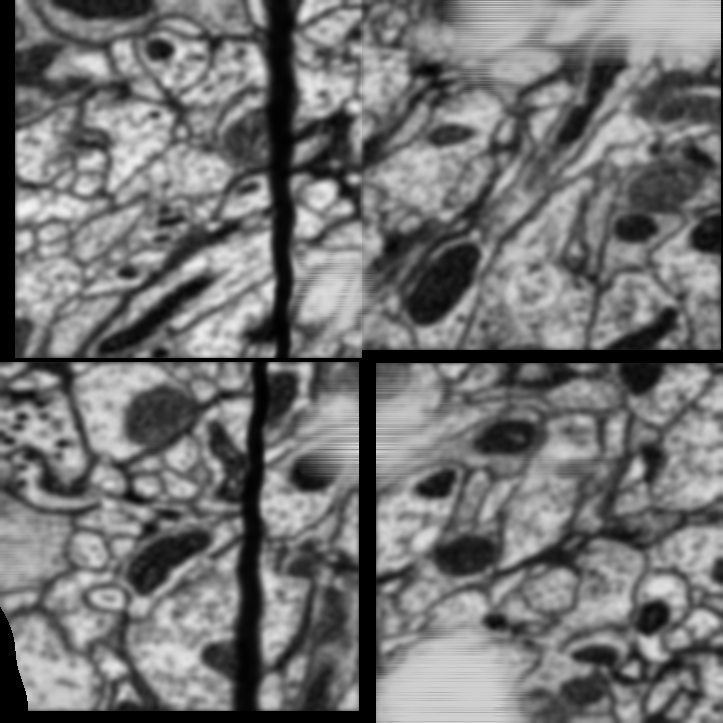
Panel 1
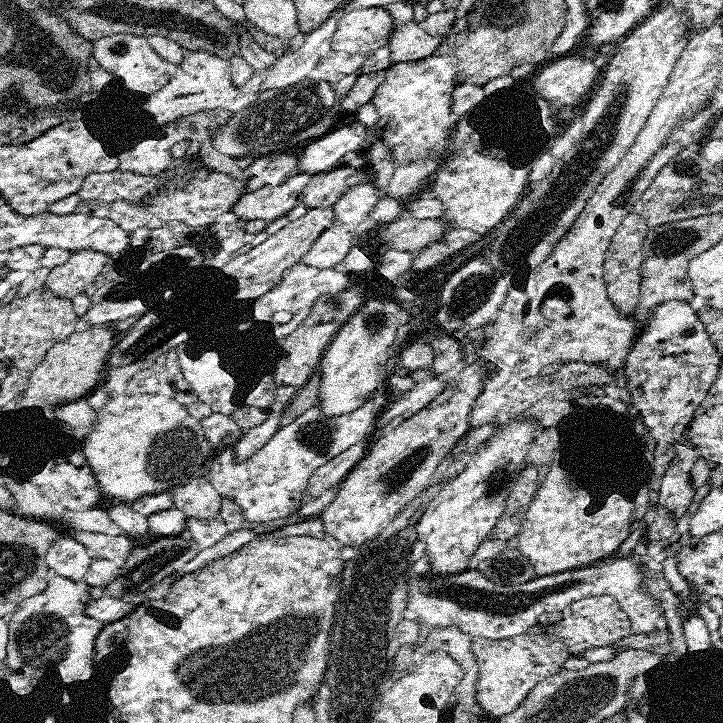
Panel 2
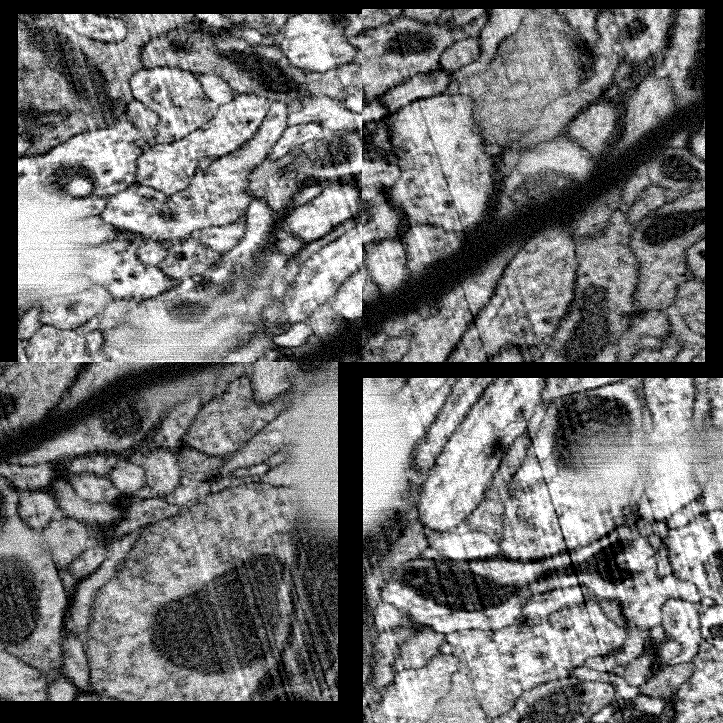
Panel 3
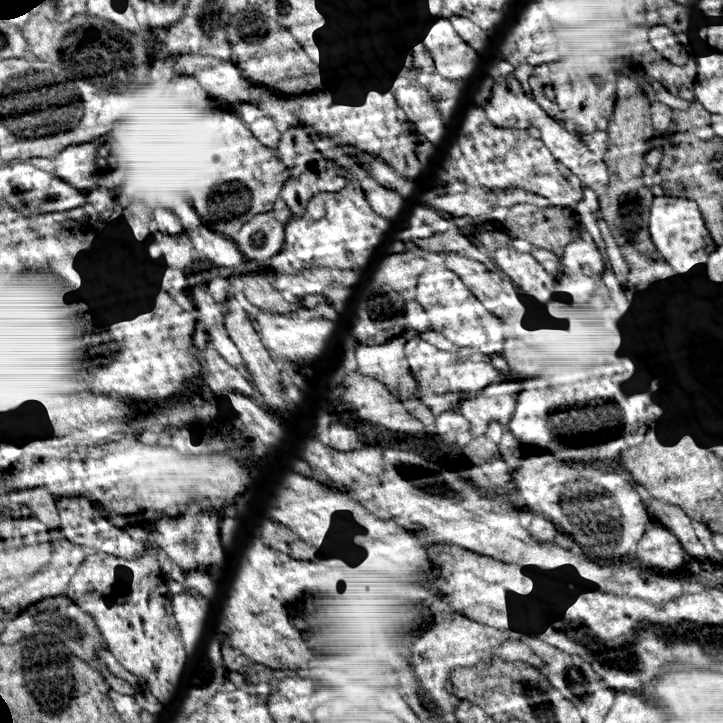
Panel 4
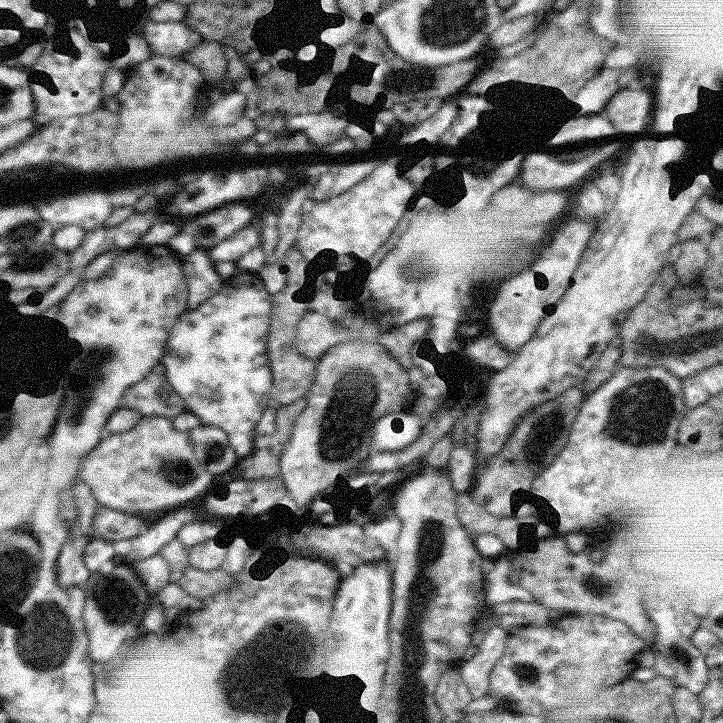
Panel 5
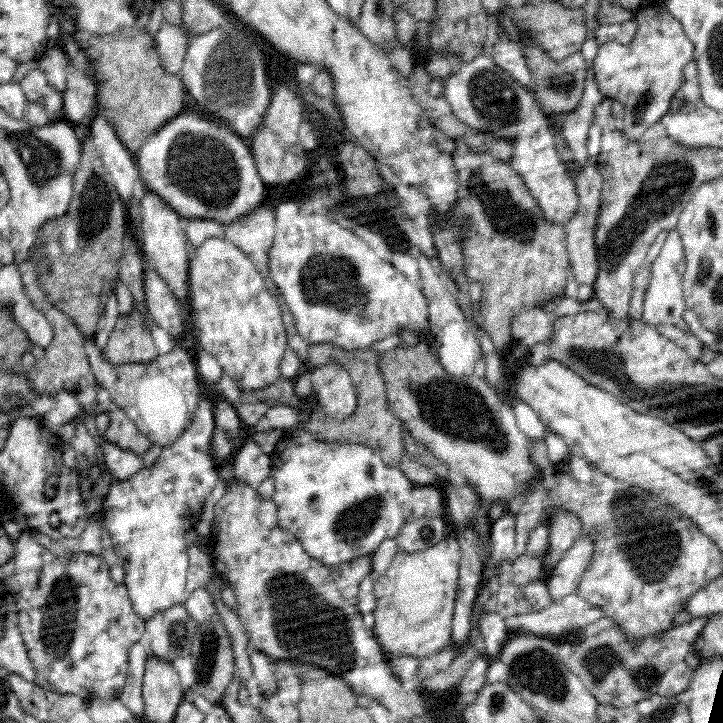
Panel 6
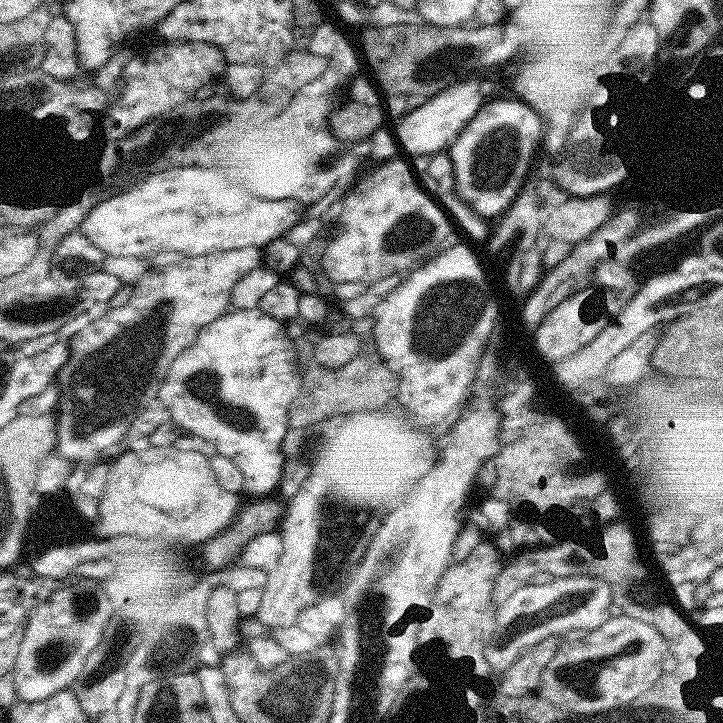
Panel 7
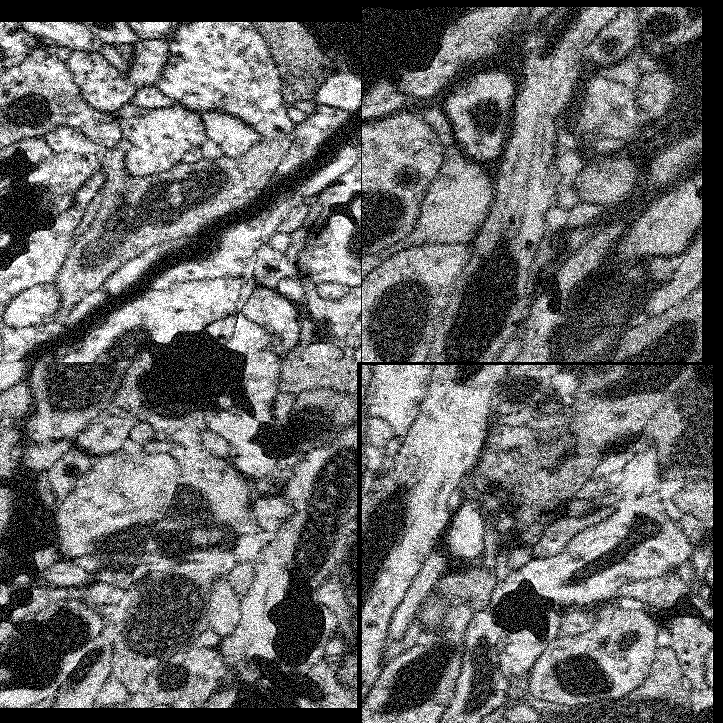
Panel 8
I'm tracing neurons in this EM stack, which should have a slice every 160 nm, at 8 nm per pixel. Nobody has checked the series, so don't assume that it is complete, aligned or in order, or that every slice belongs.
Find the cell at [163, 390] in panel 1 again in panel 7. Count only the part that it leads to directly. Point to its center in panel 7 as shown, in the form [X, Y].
[161, 494]

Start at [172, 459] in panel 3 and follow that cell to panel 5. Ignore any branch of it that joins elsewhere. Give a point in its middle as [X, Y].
[210, 556]

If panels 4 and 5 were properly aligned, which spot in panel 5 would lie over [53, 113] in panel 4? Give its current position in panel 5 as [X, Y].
[51, 624]

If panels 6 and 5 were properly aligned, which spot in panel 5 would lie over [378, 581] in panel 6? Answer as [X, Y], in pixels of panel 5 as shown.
[156, 432]

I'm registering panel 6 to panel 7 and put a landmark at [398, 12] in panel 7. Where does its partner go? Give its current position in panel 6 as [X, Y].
[37, 209]

